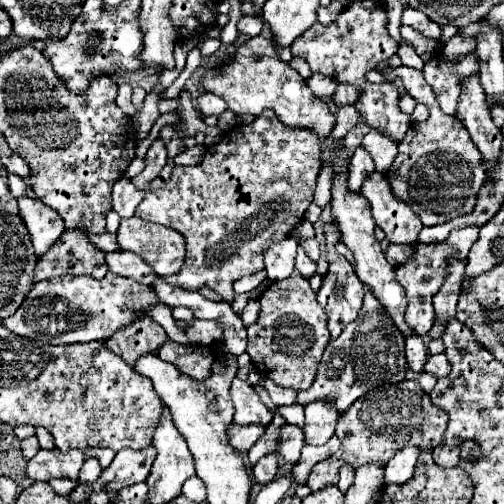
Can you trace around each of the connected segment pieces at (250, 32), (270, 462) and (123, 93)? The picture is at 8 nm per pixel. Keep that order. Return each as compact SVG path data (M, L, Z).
M242 16L238 22L238 32L246 34L246 36L258 36L264 28L264 22L260 18L254 16Z
M272 452L268 456L264 456L264 460L256 462L256 466L252 468L254 472L254 480L258 484L268 484L276 478L276 472L278 472L278 456Z
M120 84L120 90L118 90L118 98L116 98L116 102L118 102L118 106L124 110L124 114L134 116L136 108L132 106L130 96L132 96L132 86L130 86L130 84Z

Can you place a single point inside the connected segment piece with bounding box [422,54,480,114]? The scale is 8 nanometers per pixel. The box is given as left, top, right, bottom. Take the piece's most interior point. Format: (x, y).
(444, 77)

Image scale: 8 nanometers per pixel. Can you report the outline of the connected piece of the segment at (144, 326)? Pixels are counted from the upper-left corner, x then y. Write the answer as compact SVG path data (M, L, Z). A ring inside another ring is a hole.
M140 318L132 326L118 330L112 338L106 340L106 348L114 354L118 354L128 366L136 364L144 352L160 352L160 344L164 344L166 332L160 324L156 324L152 318Z

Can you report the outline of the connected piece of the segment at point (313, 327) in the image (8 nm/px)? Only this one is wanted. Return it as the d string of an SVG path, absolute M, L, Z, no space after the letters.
M294 272L290 278L272 282L260 296L260 318L254 326L248 328L248 348L246 352L252 358L254 368L264 376L272 378L276 384L308 390L312 380L316 380L316 368L320 356L324 354L330 332L328 316L316 300L316 292L310 288L310 282Z

